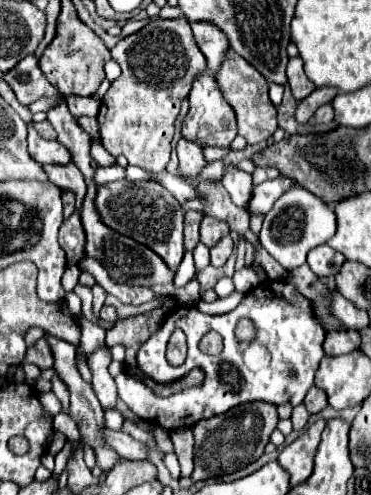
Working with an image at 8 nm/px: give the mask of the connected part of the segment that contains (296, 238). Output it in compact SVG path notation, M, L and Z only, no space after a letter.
M293 185L289 191L285 191L279 197L279 201L273 205L273 209L265 215L261 235L259 235L259 243L287 271L293 271L305 263L307 253L313 247L327 243L333 235L335 235L335 213L333 213L333 209L327 207L319 197L315 197L307 189Z

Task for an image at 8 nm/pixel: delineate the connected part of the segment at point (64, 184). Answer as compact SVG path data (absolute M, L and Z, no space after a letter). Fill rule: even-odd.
M69 163L69 165L43 165L43 169L45 169L45 173L53 185L57 185L63 191L75 193L75 199L77 199L75 211L79 211L83 197L85 197L85 189L87 189L81 171L73 163Z

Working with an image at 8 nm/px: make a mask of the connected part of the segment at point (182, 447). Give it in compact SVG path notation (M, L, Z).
M189 427L172 430L171 441L180 465L181 477L190 477L193 473L193 431Z

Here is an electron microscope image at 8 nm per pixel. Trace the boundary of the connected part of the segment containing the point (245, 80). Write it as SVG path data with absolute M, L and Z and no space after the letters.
M229 49L227 59L225 59L223 67L217 71L215 79L221 85L225 99L229 101L229 105L233 105L233 109L237 113L239 135L243 135L249 145L261 143L275 133L275 129L277 129L277 109L269 101L267 81L257 69L253 69L241 55L237 55L233 49Z

